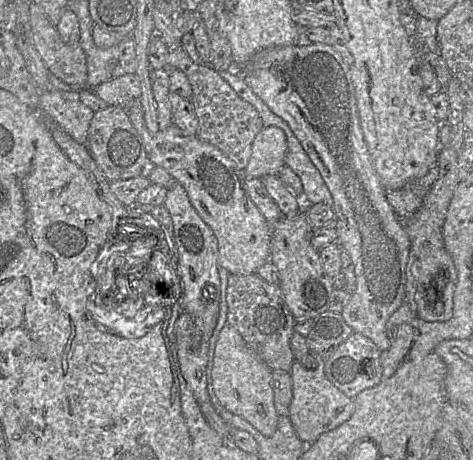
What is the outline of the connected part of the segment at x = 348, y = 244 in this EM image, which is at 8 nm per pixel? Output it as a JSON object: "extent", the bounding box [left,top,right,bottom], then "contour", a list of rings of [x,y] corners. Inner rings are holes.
{"extent":[242,44,410,350],"contour":[[[329,44],[287,45],[257,52],[242,67],[242,77],[268,108],[288,124],[331,193],[337,220],[336,243],[350,255],[356,276],[355,291],[341,316],[353,332],[370,339],[379,350],[387,350],[390,341],[386,324],[405,296],[410,240],[404,222],[388,203],[386,191],[372,165],[359,123],[350,66]]]}

